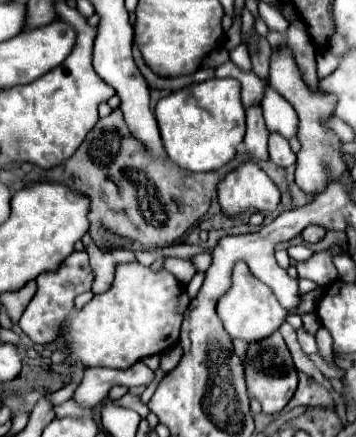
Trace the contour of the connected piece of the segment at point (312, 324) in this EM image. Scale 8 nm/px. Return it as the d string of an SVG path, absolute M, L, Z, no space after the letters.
M296 310L290 311L290 314L293 314L293 313L298 314L301 317L303 324L304 324L304 328L305 329L307 328L307 331L309 333L311 333L313 335L316 334L316 332L318 331L318 329L321 326L321 323L319 321L319 318L317 316L316 312L299 314L299 313L297 313Z

